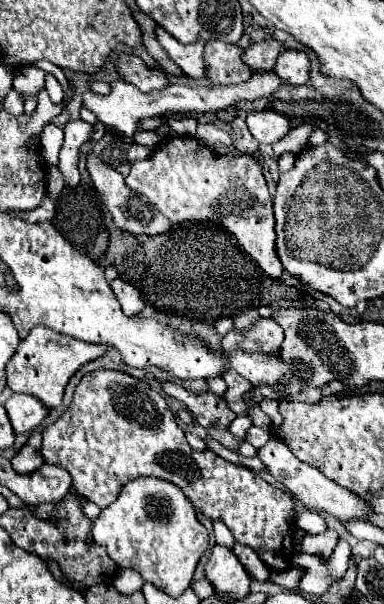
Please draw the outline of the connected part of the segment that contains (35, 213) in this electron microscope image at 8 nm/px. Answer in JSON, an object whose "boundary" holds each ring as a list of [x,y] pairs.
{"boundary":[[[45,196],[43,204],[41,204],[39,208],[29,210],[29,212],[17,212],[17,214],[19,214],[21,220],[25,220],[25,222],[33,222],[33,224],[35,224],[35,222],[52,220],[55,216],[55,205],[50,197]]]}

